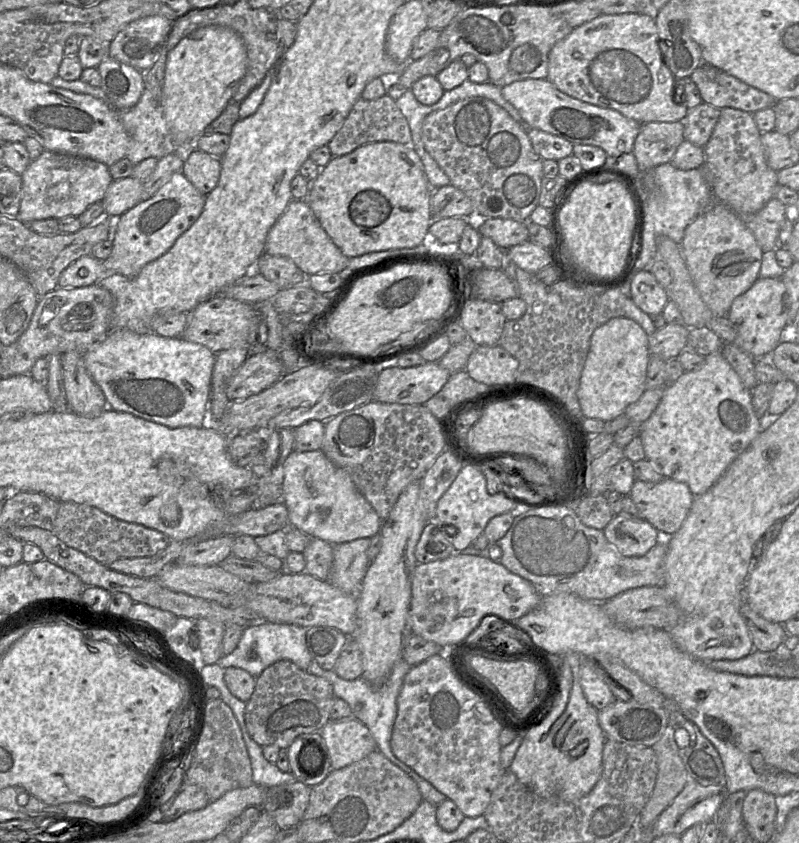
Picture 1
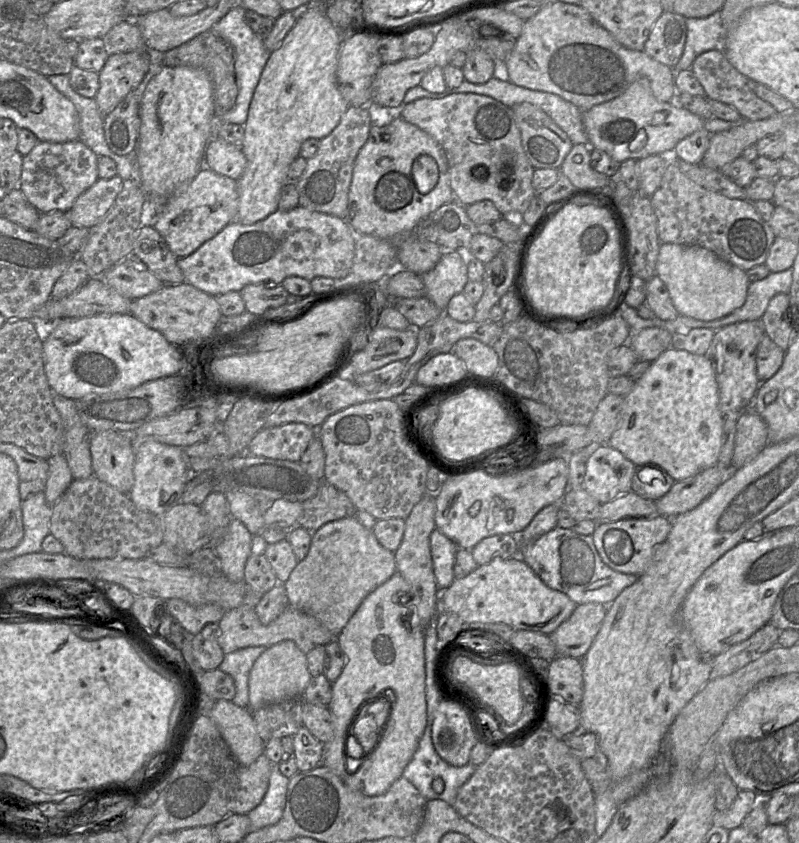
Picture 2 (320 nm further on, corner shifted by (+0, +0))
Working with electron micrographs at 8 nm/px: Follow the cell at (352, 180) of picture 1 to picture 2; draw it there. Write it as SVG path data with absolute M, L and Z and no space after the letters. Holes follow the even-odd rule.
M397 117L387 126L371 126L368 139L354 162L344 220L356 231L389 240L397 247L397 259L406 270L421 275L436 266L442 253L437 242L415 237L414 228L422 219L428 218L431 213L453 199L448 163L441 146L417 126Z

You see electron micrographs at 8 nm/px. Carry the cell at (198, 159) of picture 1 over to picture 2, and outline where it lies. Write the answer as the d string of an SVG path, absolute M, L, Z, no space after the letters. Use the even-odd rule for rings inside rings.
M220 137L209 141L205 149L204 160L212 171L235 180L241 177L247 164L241 147Z

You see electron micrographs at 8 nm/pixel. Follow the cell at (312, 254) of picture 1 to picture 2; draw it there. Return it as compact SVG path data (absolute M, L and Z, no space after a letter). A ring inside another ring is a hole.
M301 205L288 210L277 210L252 225L233 221L197 250L177 261L185 282L213 296L230 291L239 292L248 284L281 284L289 276L311 281L315 277L345 278L351 271L355 254L352 228L341 217L313 211Z

